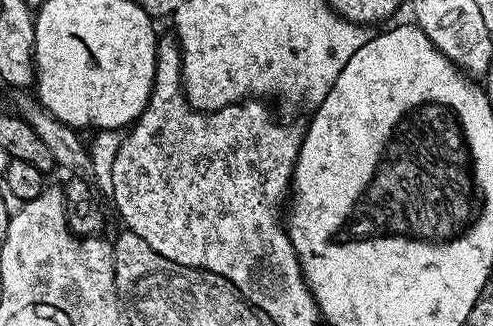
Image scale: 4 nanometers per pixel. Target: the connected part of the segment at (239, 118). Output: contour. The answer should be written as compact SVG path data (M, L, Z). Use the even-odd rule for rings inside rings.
M167 31L166 34L161 34L158 37L154 85L151 88L146 110L138 116L133 125L129 126L128 132L122 137L122 145L115 151L116 159L112 163L112 175L110 176L112 187L109 192L114 196L114 205L118 208L123 223L126 224L123 226L129 232L140 235L140 239L144 239L144 243L148 243L148 247L152 247L152 251L160 251L160 255L164 255L164 259L172 259L172 263L180 263L184 267L212 271L216 275L228 279L239 291L243 291L243 289L246 289L246 285L250 285L250 293L254 293L254 289L258 289L258 285L262 285L262 277L278 277L278 281L286 281L286 277L282 277L282 273L302 272L298 256L290 242L290 234L284 224L283 214L282 217L278 214L278 204L282 200L283 204L291 192L294 180L294 164L298 161L298 152L302 142L295 139L293 127L281 125L274 119L265 105L267 104L263 100L247 99L238 102L237 105L229 105L211 113L201 113L199 109L193 109L189 101L186 100L180 84L178 39L173 32Z

